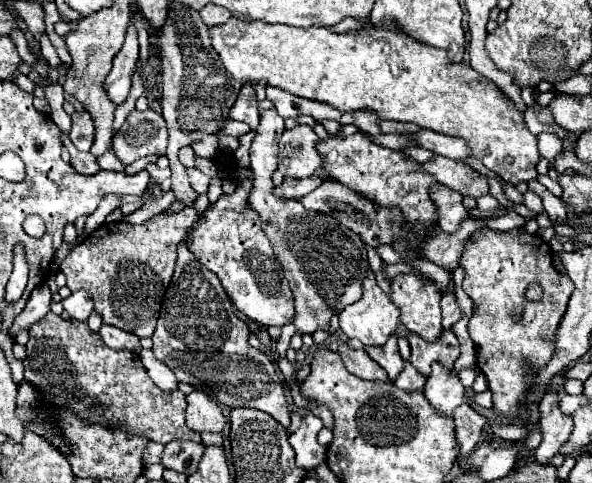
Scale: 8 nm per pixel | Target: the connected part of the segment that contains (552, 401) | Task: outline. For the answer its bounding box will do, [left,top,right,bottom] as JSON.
[536,394,572,464]

